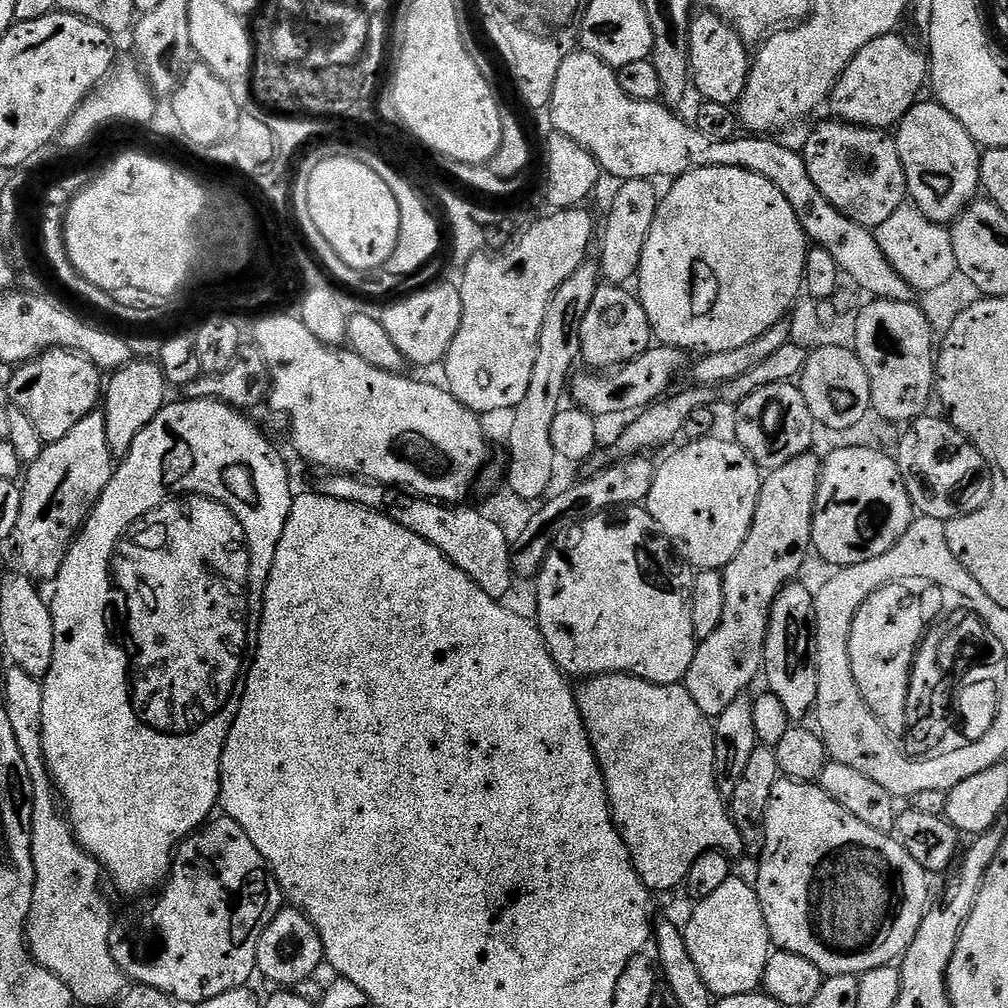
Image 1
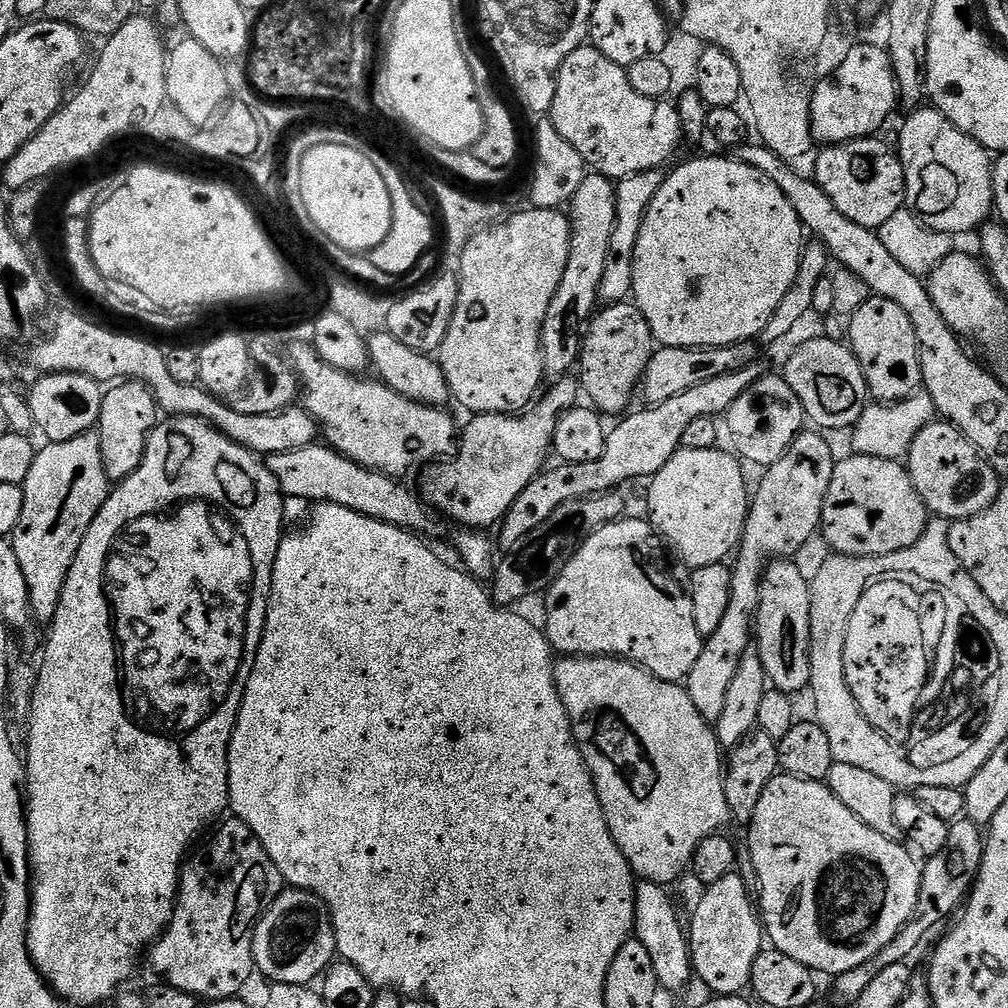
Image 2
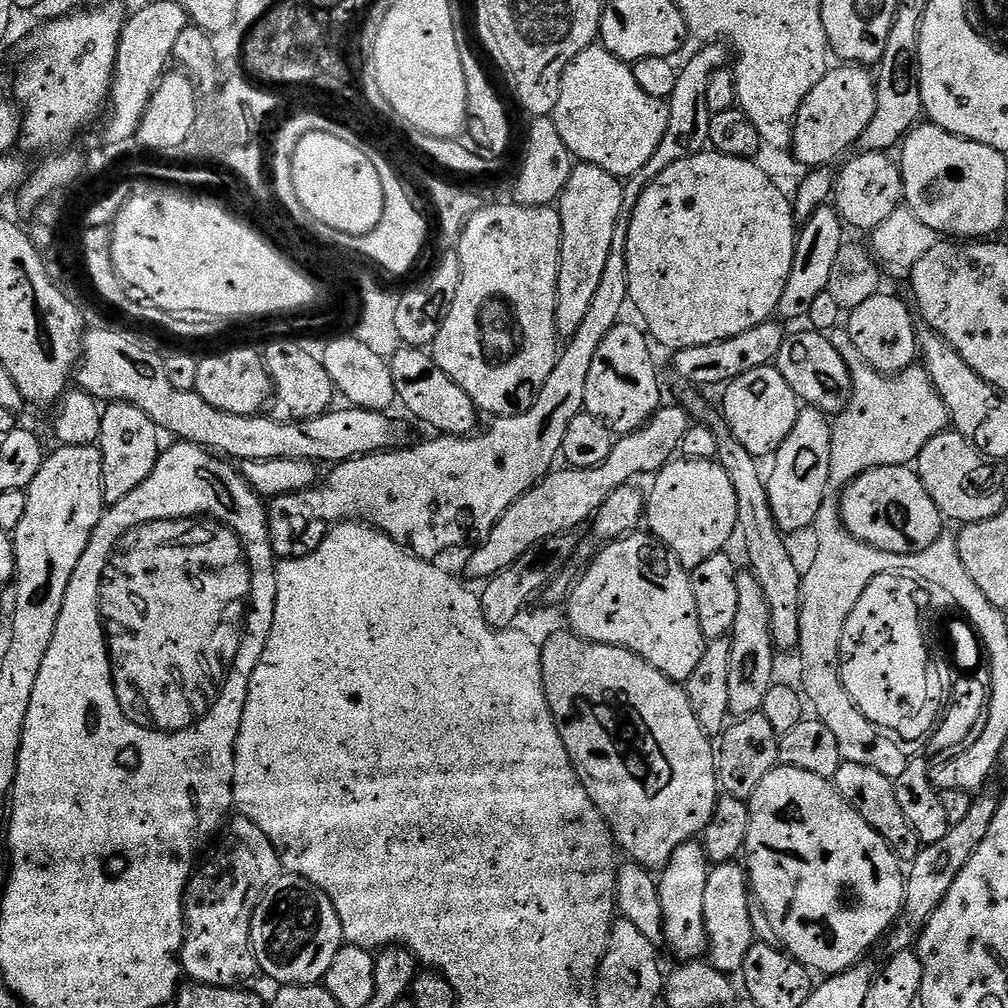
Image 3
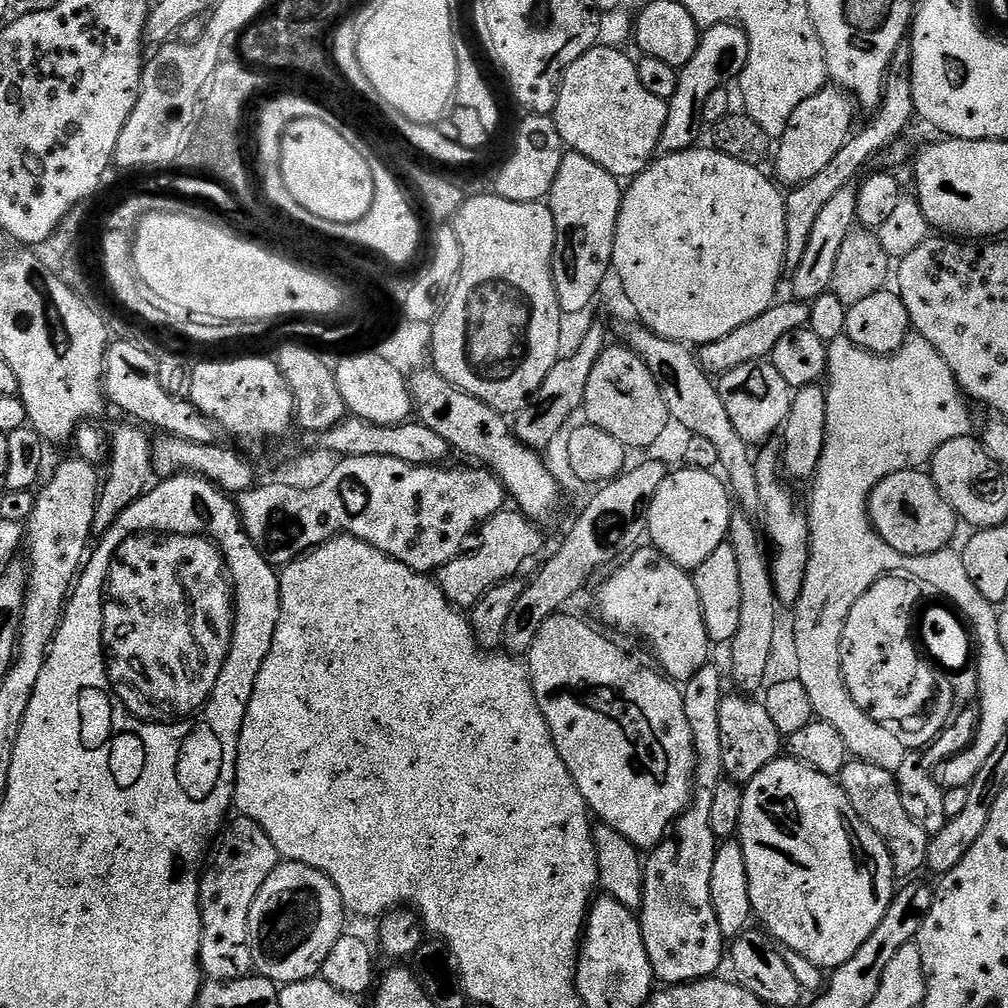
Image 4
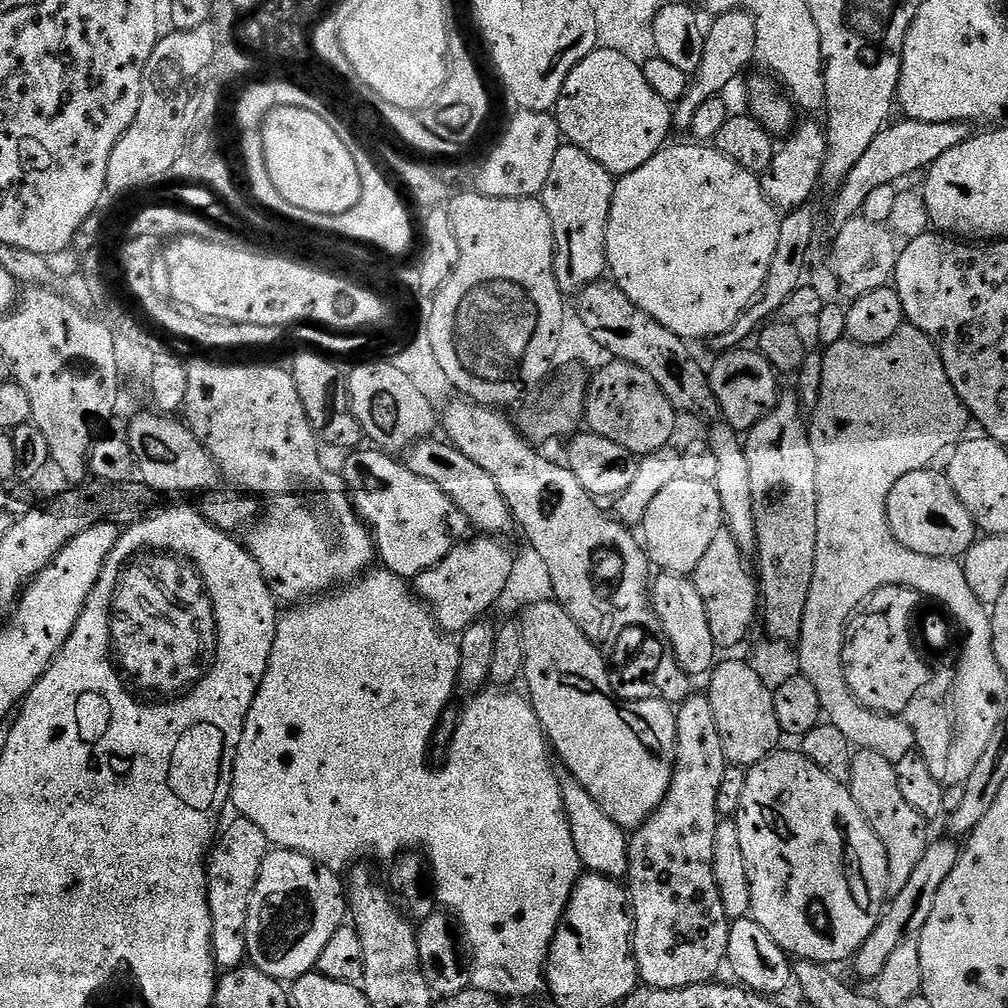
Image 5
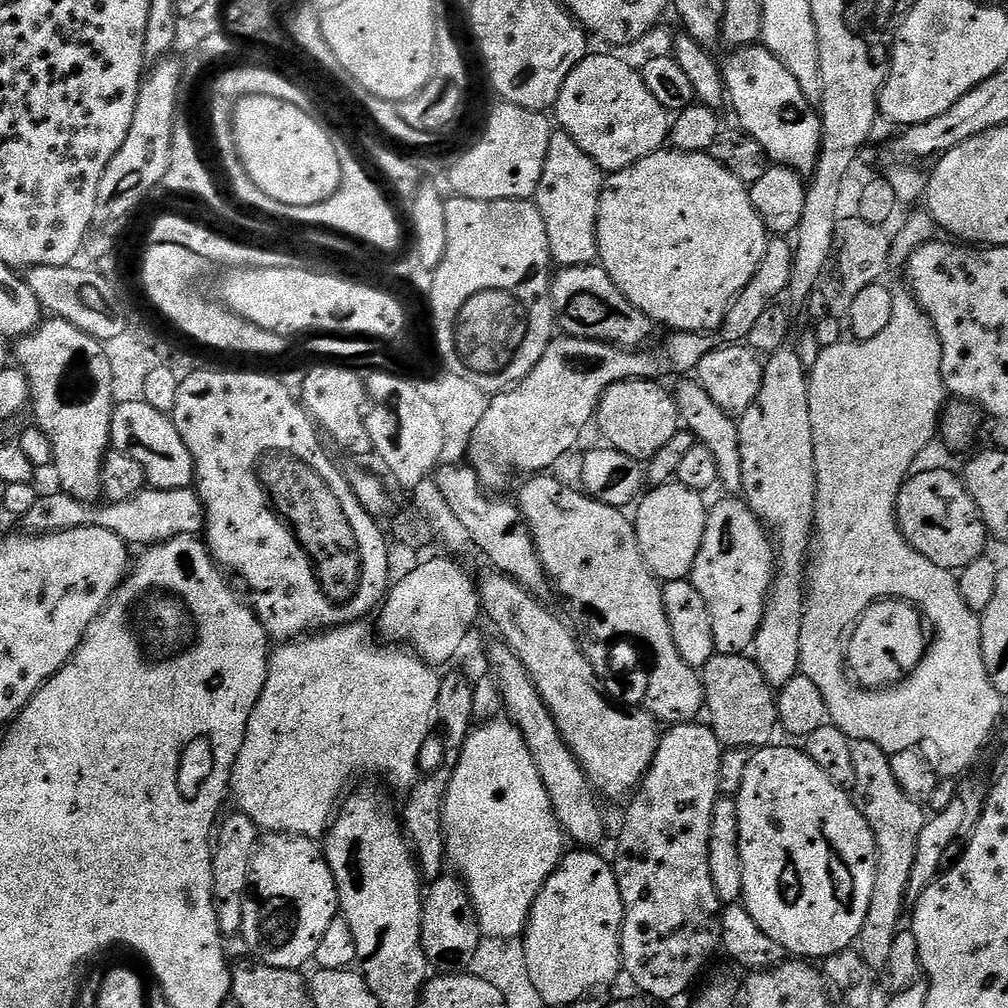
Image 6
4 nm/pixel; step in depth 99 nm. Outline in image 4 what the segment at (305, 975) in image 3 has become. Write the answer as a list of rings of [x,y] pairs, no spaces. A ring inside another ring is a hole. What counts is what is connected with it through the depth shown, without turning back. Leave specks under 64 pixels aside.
[[[282,862],[266,878],[250,910],[252,967],[277,985],[313,979],[334,942],[345,935],[346,909],[334,882],[305,864]]]

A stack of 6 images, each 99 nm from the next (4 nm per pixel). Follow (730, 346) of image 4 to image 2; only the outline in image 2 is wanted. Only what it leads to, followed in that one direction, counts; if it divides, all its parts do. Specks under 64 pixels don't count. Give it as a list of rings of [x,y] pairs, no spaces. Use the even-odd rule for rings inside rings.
[[[752,342],[733,344],[731,348],[666,348],[657,347],[644,371],[642,396],[649,405],[666,402],[666,398],[674,398],[678,394],[686,394],[690,386],[698,386],[702,382],[710,382],[710,378],[718,378],[722,374],[732,372],[736,368],[744,368],[757,359],[757,345]]]

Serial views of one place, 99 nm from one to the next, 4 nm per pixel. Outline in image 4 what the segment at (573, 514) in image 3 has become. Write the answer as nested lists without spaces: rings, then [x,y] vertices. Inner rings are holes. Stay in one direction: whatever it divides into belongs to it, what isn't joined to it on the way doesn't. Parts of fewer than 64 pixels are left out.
[[[519,510],[508,511],[498,511],[485,524],[480,525],[480,545],[477,548],[469,547],[438,570],[440,589],[457,608],[471,610],[491,588],[498,586],[503,580],[513,579],[519,573],[516,571],[531,556],[536,556],[543,550],[544,536],[540,533],[543,532],[541,525],[528,519]]]

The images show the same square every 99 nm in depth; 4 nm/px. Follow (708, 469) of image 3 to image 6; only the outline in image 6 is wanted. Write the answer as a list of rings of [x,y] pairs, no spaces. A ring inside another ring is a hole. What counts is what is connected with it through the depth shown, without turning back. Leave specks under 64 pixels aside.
[[[673,482],[645,491],[642,499],[635,505],[634,523],[638,546],[642,550],[646,566],[657,580],[667,582],[691,577],[694,558],[698,558],[710,511],[709,505],[704,505],[704,499],[701,493],[690,490],[679,482]]]

